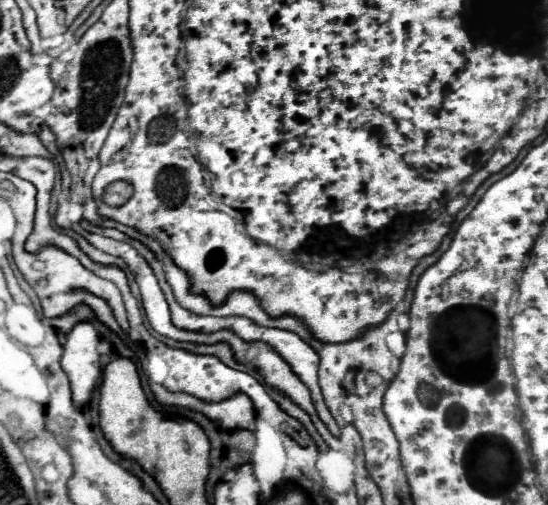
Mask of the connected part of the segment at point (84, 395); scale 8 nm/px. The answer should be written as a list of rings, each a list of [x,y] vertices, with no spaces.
[[[77,322],[65,340],[61,368],[69,376],[73,402],[77,406],[85,406],[91,400],[91,392],[101,378],[97,344],[99,336],[91,322]]]

